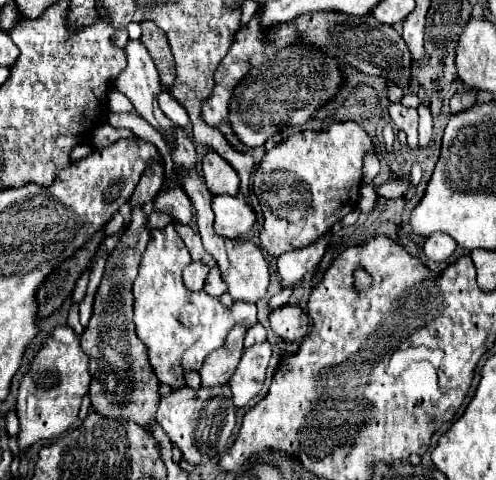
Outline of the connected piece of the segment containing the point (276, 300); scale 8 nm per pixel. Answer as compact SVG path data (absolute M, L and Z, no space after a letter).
M283 288L279 294L275 294L275 296L269 300L269 310L275 310L275 308L285 306L287 300L289 300L289 296L291 296L291 288Z

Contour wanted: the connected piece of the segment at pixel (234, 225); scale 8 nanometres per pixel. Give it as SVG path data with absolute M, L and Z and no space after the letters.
M215 196L215 232L225 238L245 238L255 226L255 214L241 196Z

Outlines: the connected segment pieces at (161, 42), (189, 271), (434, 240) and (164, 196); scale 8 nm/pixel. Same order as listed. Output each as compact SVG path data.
M141 22L141 28L143 28L141 42L149 50L153 62L157 66L161 84L165 88L171 88L173 80L175 80L175 62L173 62L173 56L171 56L169 42L165 38L165 32L159 30L153 22Z
M191 262L185 270L183 270L183 282L189 290L203 290L205 286L205 278L209 274L209 266L201 264L201 262Z
M433 234L423 244L425 256L433 262L445 262L455 252L455 248L457 248L457 244L447 234Z
M173 186L167 192L161 192L155 200L155 210L171 214L175 220L181 220L183 224L191 222L193 216L193 204L189 202L189 196L183 188Z

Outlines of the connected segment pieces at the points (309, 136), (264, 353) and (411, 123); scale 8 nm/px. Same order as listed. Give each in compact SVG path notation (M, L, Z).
M333 122L327 130L315 132L315 130L305 130L289 136L287 140L279 142L267 154L263 156L259 168L253 174L253 192L259 198L265 226L261 232L261 246L271 254L279 256L289 250L305 248L323 234L329 232L329 228L341 220L347 212L357 208L357 198L359 198L359 186L363 180L363 160L365 156L377 156L375 154L375 144L373 138L355 122Z
M269 342L255 344L243 352L235 374L229 380L229 390L233 396L233 404L237 408L247 406L251 398L261 390L269 358L271 358Z
M391 104L389 116L395 122L397 130L403 130L407 134L407 146L413 150L419 148L417 146L417 110L407 108L403 104Z

